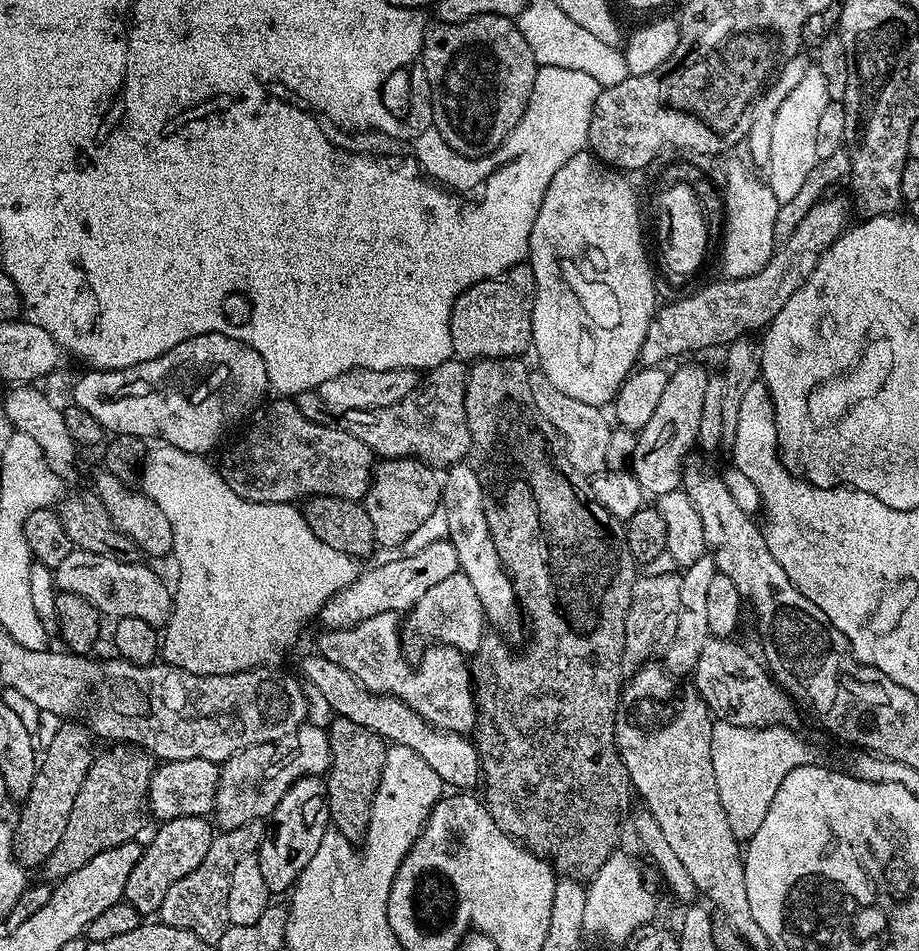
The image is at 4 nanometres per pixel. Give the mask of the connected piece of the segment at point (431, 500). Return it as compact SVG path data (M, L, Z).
M403 456L400 460L381 459L371 473L368 493L362 503L366 514L370 514L370 522L374 522L374 538L377 545L381 549L390 550L394 546L404 544L406 538L410 538L410 534L414 534L414 530L418 530L418 526L422 526L422 522L426 522L426 518L430 518L430 514L434 514L434 510L441 507L442 480L429 465L420 460L413 460L411 456Z

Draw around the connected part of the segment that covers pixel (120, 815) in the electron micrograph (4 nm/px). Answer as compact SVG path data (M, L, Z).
M113 743L104 753L93 759L90 770L78 786L78 798L74 798L74 810L66 821L66 831L58 850L42 866L52 878L61 880L72 876L74 870L82 870L94 854L102 854L114 846L133 843L144 828L148 783L154 771L154 760L143 748Z

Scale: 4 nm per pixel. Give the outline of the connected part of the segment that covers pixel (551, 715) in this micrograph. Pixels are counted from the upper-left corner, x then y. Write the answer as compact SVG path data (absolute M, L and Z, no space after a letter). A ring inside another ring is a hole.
M507 356L506 358L490 358L489 360L480 358L475 361L468 368L468 381L466 382L466 422L470 430L470 438L472 439L471 455L476 456L474 459L474 467L480 485L484 491L484 513L486 514L486 522L490 526L490 536L494 538L494 546L498 550L498 558L502 558L504 569L508 571L509 576L512 577L512 585L516 591L516 599L520 601L521 609L526 613L526 620L532 623L532 641L525 646L524 652L516 653L510 645L507 644L505 637L500 634L485 634L482 642L478 646L478 650L471 657L470 667L472 669L472 678L474 681L474 691L476 693L476 727L474 729L474 743L476 745L476 753L480 756L480 770L482 773L482 799L484 807L488 809L490 818L494 818L494 822L499 826L506 835L511 836L513 840L524 845L529 852L535 856L541 856L543 860L547 860L552 865L553 869L561 877L570 880L579 880L587 882L591 880L592 876L598 874L598 870L610 858L613 852L617 851L620 840L620 823L624 820L624 811L628 808L628 803L634 800L634 789L632 787L632 780L628 777L626 766L620 757L620 747L616 744L616 708L620 704L620 694L622 691L622 676L620 680L620 672L624 668L624 643L626 642L626 616L630 610L630 602L634 594L634 586L638 579L638 565L634 554L630 554L630 546L626 542L626 534L624 533L625 525L616 516L612 516L603 506L594 498L594 490L592 489L589 477L578 474L578 470L574 470L574 466L570 466L570 458L566 458L566 446L564 439L558 434L558 430L554 430L554 426L550 426L550 422L542 414L542 410L538 410L538 406L534 406L534 394L530 394L530 378L528 377L530 368L529 365L524 365L523 359Z

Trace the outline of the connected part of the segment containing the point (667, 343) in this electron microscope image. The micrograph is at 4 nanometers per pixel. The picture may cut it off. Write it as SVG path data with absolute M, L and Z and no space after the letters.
M835 196L820 200L807 209L790 236L776 249L759 273L750 277L719 279L700 290L666 306L661 305L652 317L646 341L640 351L643 367L657 367L667 356L680 356L716 344L726 346L749 335L750 331L767 327L810 278L819 264L819 254L825 251L846 230L850 204Z

